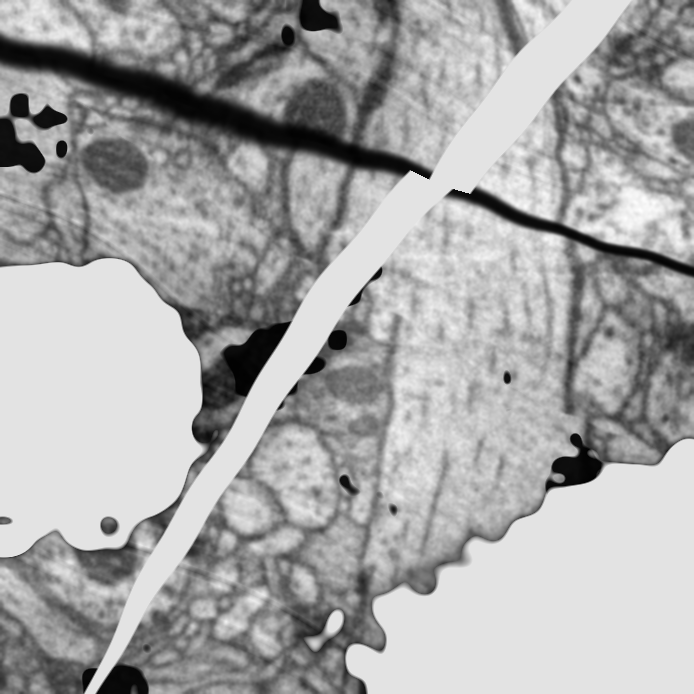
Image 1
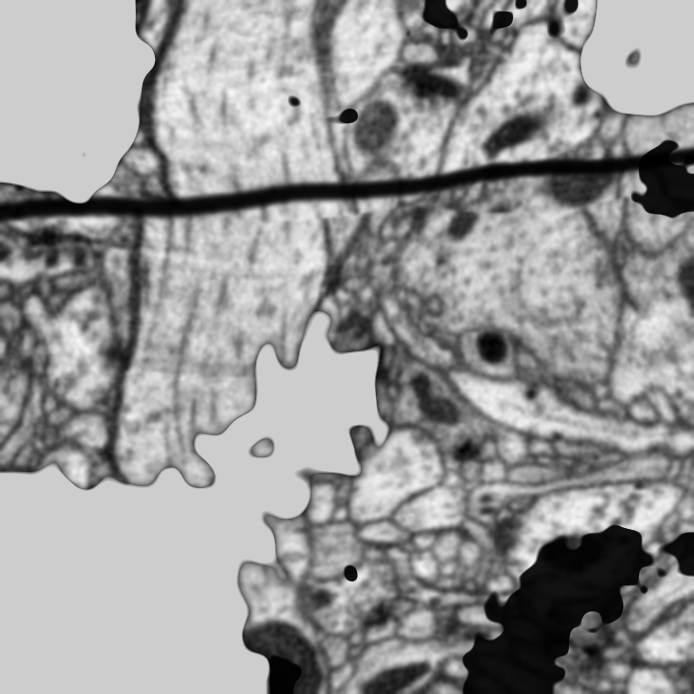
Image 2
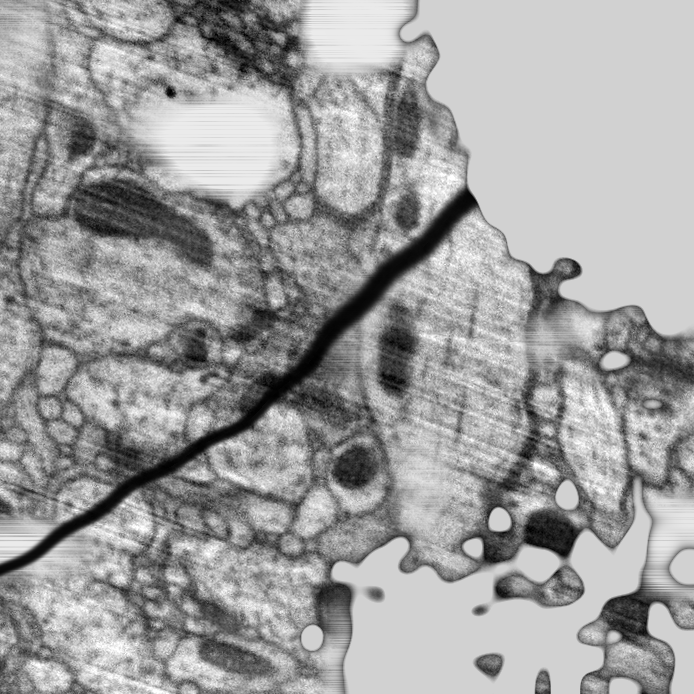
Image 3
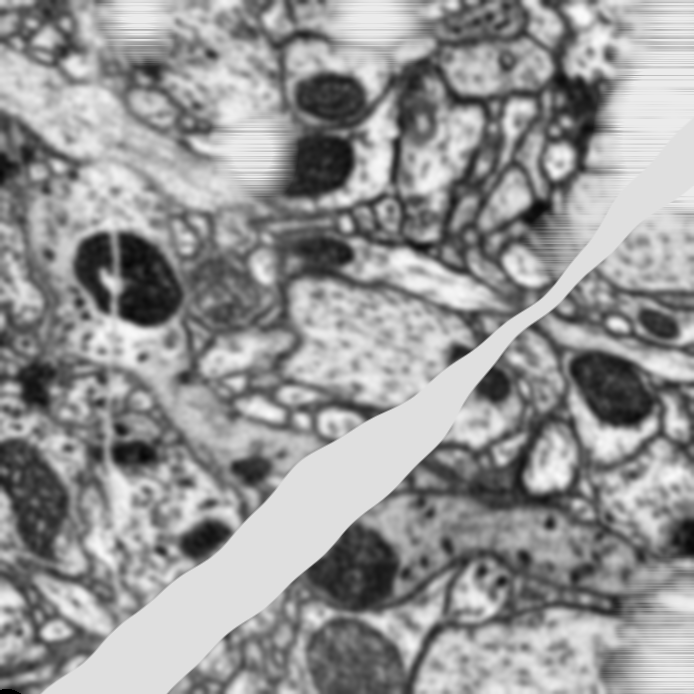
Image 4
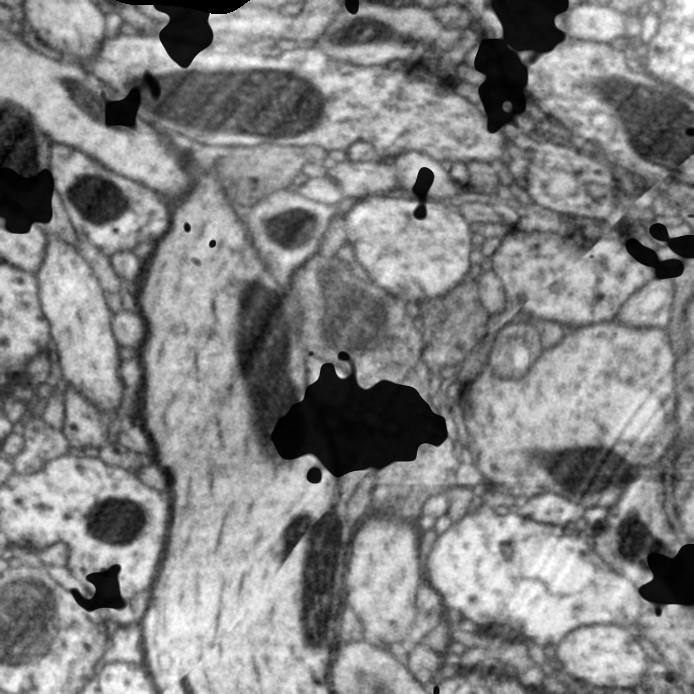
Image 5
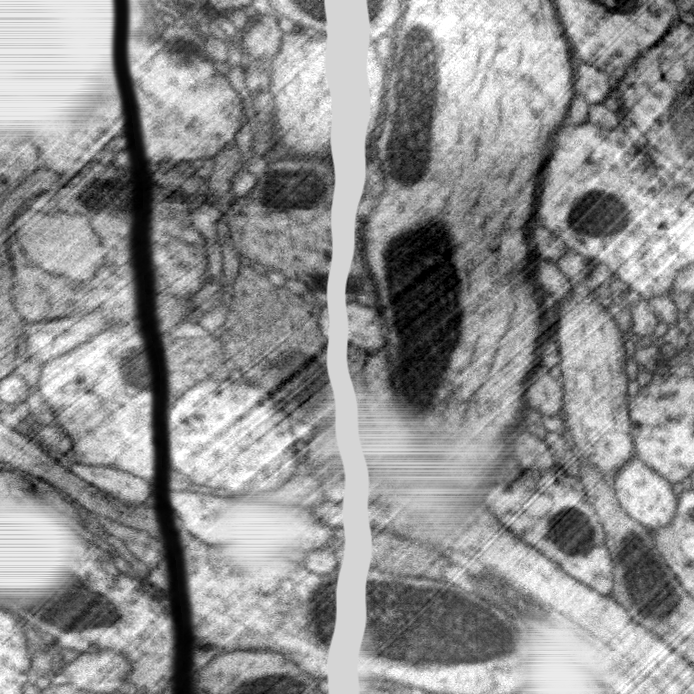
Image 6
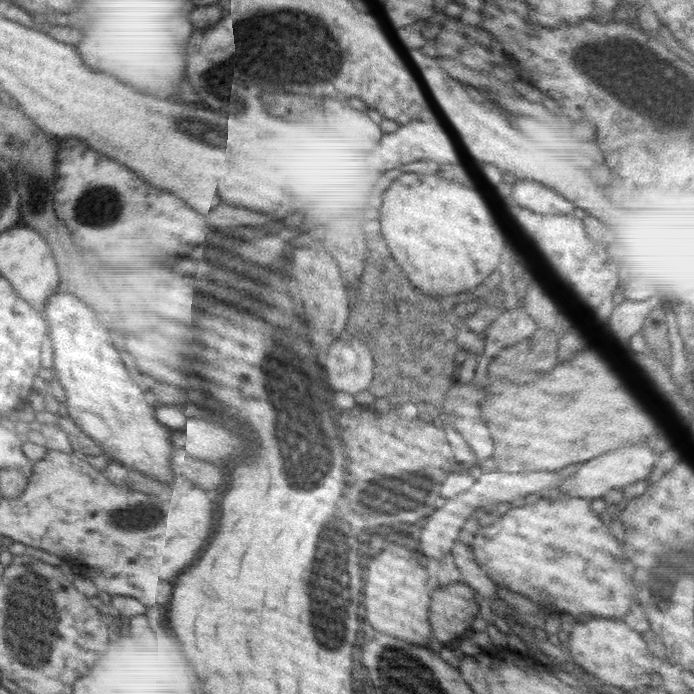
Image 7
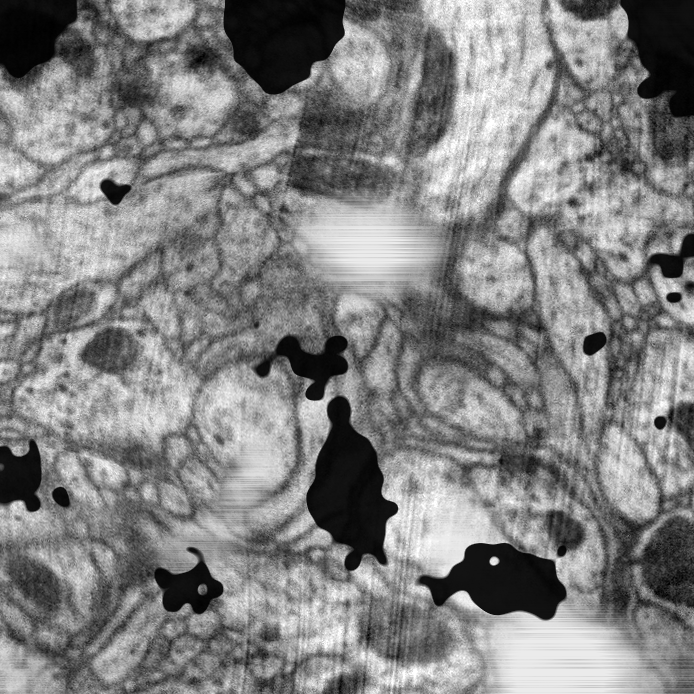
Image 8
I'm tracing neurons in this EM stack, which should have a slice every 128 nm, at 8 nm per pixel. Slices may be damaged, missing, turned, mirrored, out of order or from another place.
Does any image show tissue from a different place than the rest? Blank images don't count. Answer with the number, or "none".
4

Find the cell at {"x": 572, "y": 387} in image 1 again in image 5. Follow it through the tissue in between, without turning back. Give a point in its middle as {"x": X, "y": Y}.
{"x": 85, "y": 427}

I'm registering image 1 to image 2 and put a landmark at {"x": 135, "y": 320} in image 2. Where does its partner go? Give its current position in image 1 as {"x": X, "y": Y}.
{"x": 570, "y": 325}

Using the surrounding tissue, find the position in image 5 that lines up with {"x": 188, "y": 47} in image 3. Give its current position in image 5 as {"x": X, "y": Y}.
{"x": 548, "y": 628}

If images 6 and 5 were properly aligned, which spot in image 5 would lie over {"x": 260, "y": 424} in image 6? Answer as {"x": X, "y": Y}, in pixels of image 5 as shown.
{"x": 389, "y": 270}

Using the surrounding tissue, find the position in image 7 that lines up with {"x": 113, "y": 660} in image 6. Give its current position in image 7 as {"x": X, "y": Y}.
{"x": 562, "y": 4}

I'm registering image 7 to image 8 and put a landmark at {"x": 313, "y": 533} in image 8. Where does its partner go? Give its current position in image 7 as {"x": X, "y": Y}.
{"x": 373, "y": 145}

